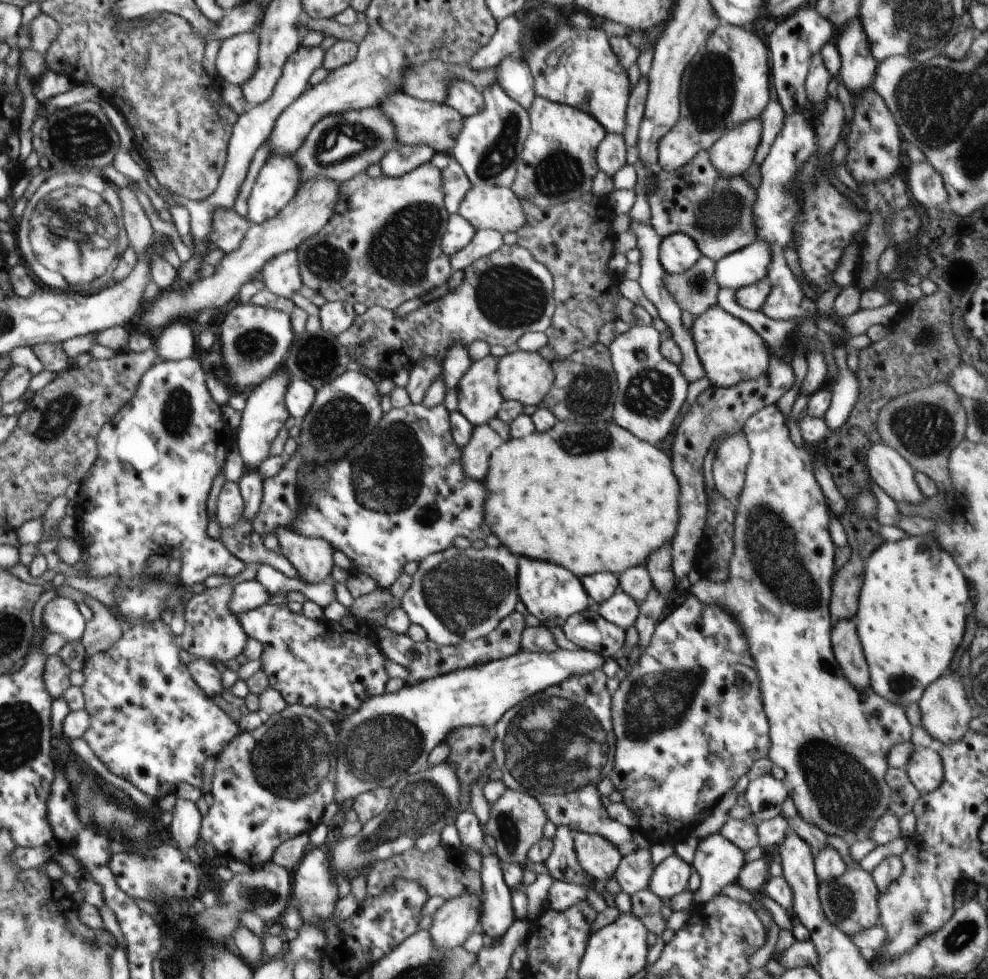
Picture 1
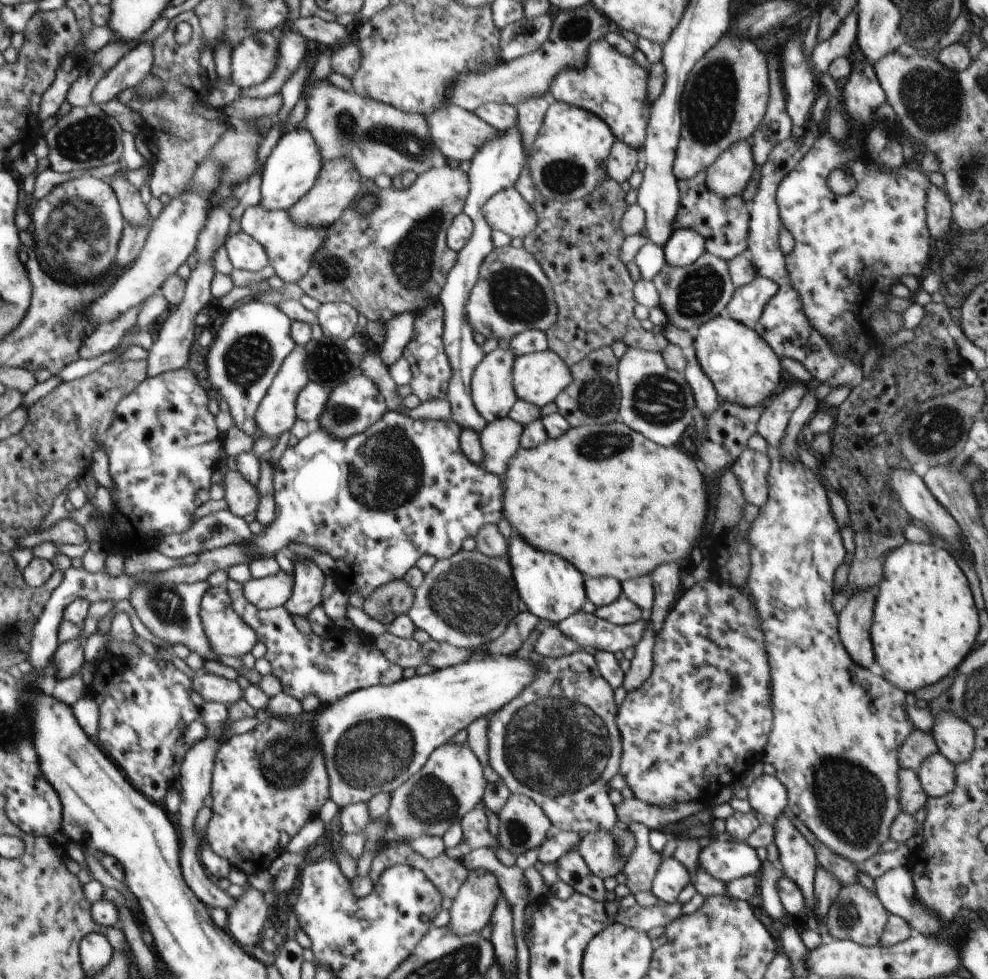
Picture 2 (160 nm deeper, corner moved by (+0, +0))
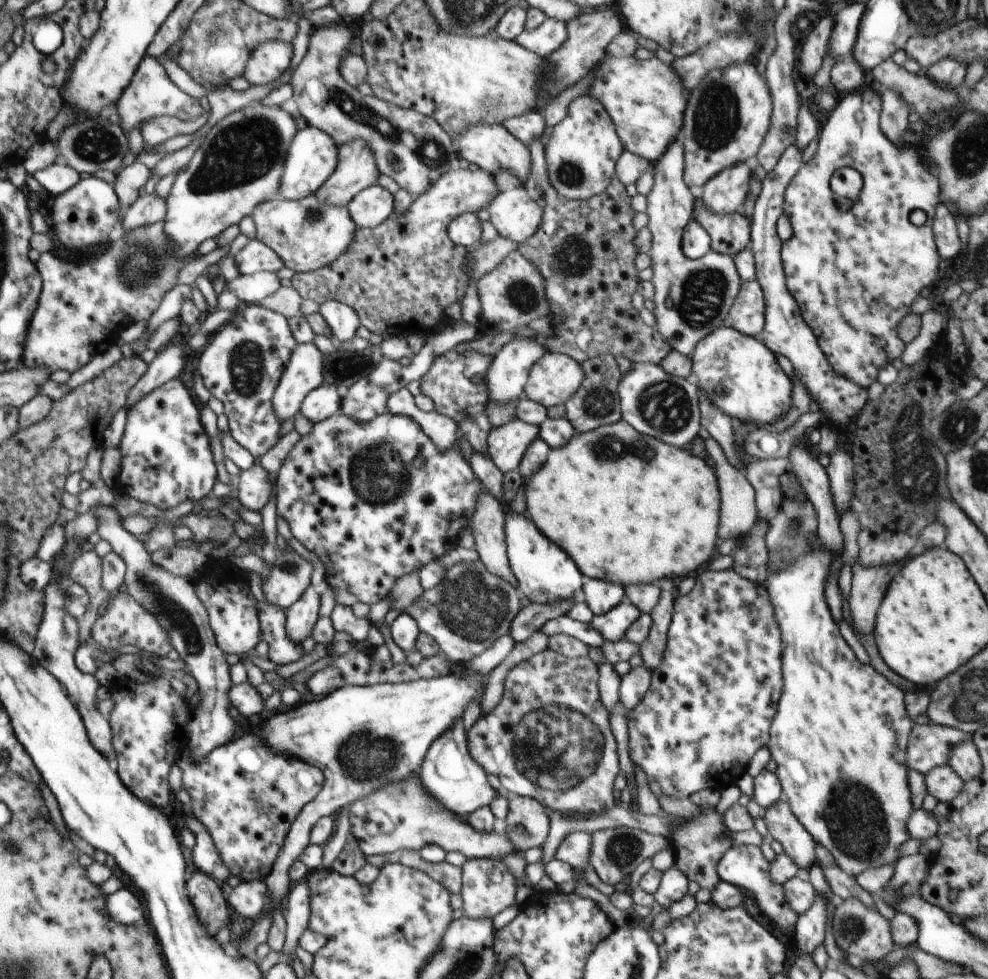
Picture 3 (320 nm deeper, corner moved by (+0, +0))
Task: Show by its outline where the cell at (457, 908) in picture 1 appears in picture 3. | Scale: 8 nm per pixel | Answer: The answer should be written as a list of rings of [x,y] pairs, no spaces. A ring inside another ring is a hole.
[[[466,859],[462,867],[461,895],[464,916],[471,919],[493,919],[508,906],[515,904],[517,880],[502,859]]]

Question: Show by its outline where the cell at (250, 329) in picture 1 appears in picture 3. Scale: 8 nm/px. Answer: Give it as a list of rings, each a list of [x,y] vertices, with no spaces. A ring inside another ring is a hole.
[[[245,304],[237,311],[232,320],[227,321],[215,332],[212,342],[200,355],[198,370],[210,394],[224,405],[229,433],[233,439],[258,459],[282,438],[282,422],[273,411],[272,399],[285,366],[298,344],[290,330],[288,319],[282,314],[256,304]]]

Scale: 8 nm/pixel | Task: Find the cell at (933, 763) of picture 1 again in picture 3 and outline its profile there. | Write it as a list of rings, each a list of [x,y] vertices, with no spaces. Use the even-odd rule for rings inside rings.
[[[948,764],[933,768],[925,774],[925,783],[928,794],[937,798],[939,802],[950,802],[960,794],[964,781]]]

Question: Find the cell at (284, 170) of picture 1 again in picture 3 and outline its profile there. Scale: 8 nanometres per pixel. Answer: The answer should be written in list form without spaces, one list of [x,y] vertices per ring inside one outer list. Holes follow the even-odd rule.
[[[312,126],[299,130],[291,142],[285,158],[279,191],[280,198],[300,200],[308,195],[315,194],[337,169],[338,153],[339,146],[327,132]]]

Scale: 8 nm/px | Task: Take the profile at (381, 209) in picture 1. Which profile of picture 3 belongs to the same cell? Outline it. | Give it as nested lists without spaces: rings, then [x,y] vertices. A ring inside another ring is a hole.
[[[482,169],[447,171],[425,193],[416,197],[405,213],[398,215],[393,212],[375,227],[358,227],[348,250],[332,264],[310,271],[306,276],[296,276],[291,282],[303,299],[313,300],[319,305],[340,301],[351,306],[359,314],[361,325],[371,333],[380,334],[383,339],[389,339],[392,335],[406,337],[412,333],[430,337],[446,328],[449,320],[444,310],[461,302],[469,283],[465,274],[469,250],[450,240],[449,224],[461,214],[487,210],[498,193],[493,176]]]

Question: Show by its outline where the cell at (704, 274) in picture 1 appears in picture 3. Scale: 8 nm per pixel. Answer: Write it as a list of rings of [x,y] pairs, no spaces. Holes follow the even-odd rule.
[[[680,138],[668,147],[664,156],[653,163],[653,189],[647,194],[648,225],[651,232],[651,247],[649,256],[651,257],[651,269],[653,277],[651,283],[655,288],[653,314],[656,323],[656,330],[668,341],[672,349],[680,354],[690,358],[696,343],[702,340],[706,335],[714,332],[723,325],[724,320],[728,318],[729,310],[738,296],[741,276],[738,274],[733,257],[725,255],[710,249],[700,258],[688,258],[682,250],[681,240],[683,239],[683,230],[693,219],[697,193],[688,188],[683,179],[684,159],[683,144]]]

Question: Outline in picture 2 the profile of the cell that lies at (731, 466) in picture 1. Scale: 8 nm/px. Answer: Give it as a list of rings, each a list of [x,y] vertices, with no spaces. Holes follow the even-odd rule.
[[[747,448],[731,467],[740,481],[745,499],[758,508],[762,508],[768,502],[770,467],[771,460],[768,454],[750,448]]]

